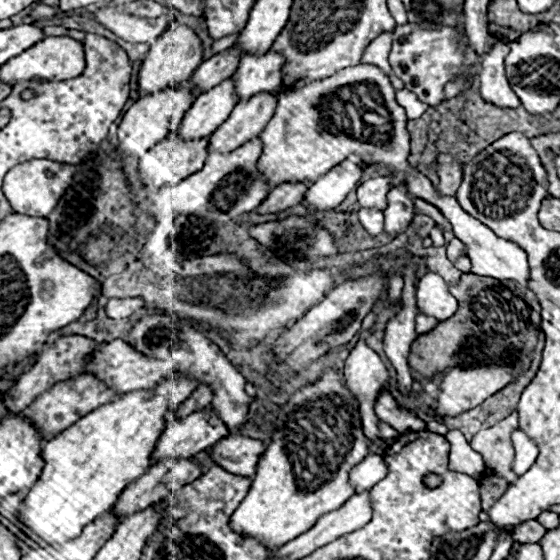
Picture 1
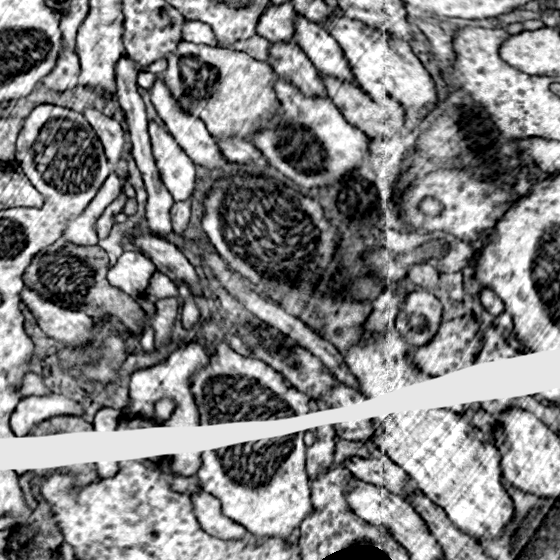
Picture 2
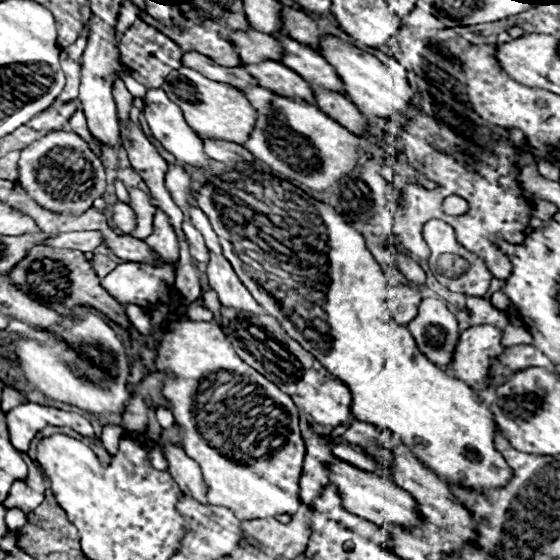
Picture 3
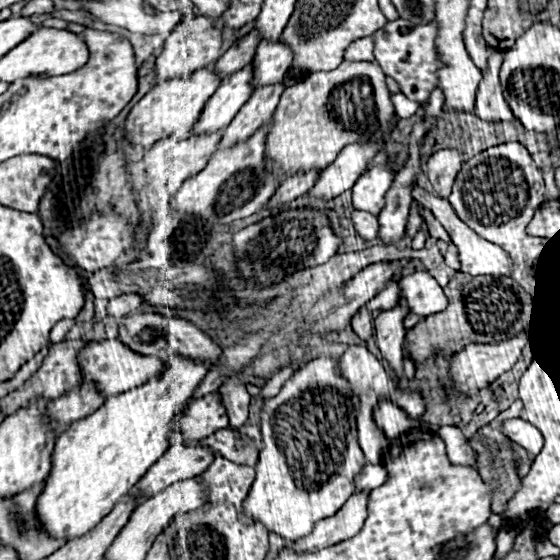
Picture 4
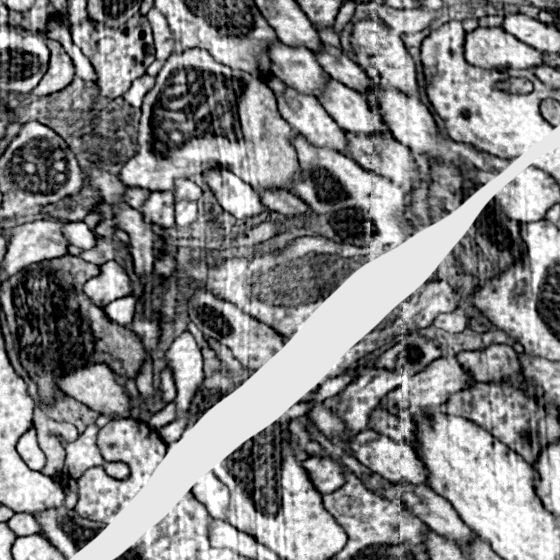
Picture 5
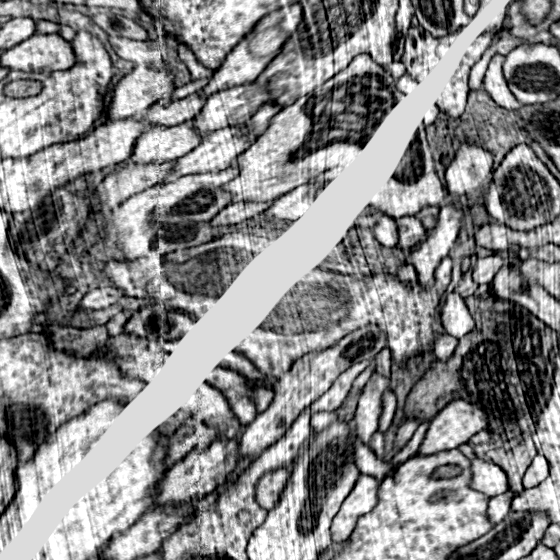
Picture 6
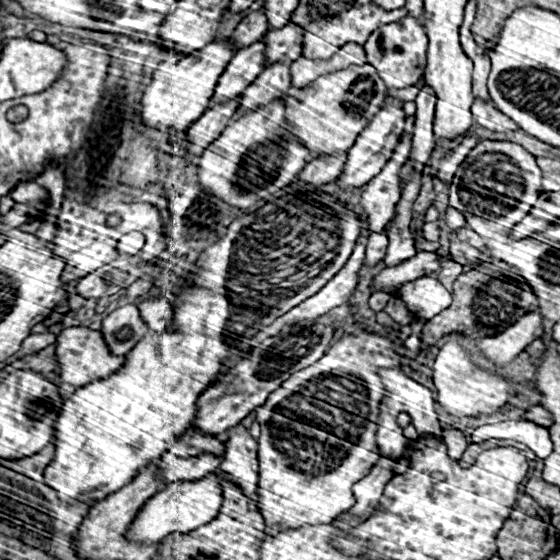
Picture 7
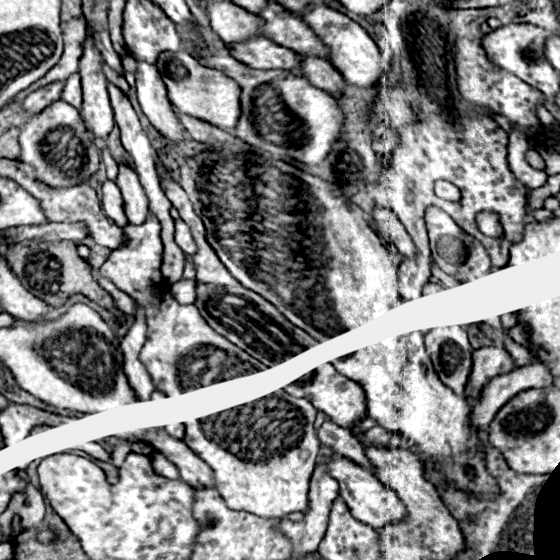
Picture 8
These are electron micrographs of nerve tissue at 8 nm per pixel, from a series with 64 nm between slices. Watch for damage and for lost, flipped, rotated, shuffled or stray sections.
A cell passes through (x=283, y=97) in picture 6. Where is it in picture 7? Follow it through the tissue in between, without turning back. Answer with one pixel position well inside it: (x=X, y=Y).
(x=336, y=4)

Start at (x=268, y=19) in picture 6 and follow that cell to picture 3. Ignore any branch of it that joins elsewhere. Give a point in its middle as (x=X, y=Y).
(x=262, y=10)

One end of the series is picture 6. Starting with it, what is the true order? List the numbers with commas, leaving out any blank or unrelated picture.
6, 5, 1, 4, 2, 7, 3, 8

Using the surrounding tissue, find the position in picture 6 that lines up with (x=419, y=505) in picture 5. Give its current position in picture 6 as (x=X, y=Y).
(x=179, y=514)

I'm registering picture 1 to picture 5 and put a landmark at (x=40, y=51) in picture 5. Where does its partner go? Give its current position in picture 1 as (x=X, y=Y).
(x=514, y=57)

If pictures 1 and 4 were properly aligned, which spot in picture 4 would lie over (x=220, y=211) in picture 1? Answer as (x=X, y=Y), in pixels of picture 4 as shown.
(x=215, y=222)

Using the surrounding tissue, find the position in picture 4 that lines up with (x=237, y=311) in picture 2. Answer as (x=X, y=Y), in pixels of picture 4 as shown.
(x=316, y=314)

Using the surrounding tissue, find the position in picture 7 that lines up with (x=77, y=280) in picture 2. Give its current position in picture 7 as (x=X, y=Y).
(x=482, y=312)

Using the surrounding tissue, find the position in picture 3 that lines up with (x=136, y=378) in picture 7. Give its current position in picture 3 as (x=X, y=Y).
(x=415, y=382)

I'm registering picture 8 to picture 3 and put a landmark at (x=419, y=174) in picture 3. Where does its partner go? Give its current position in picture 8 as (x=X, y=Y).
(x=411, y=155)

